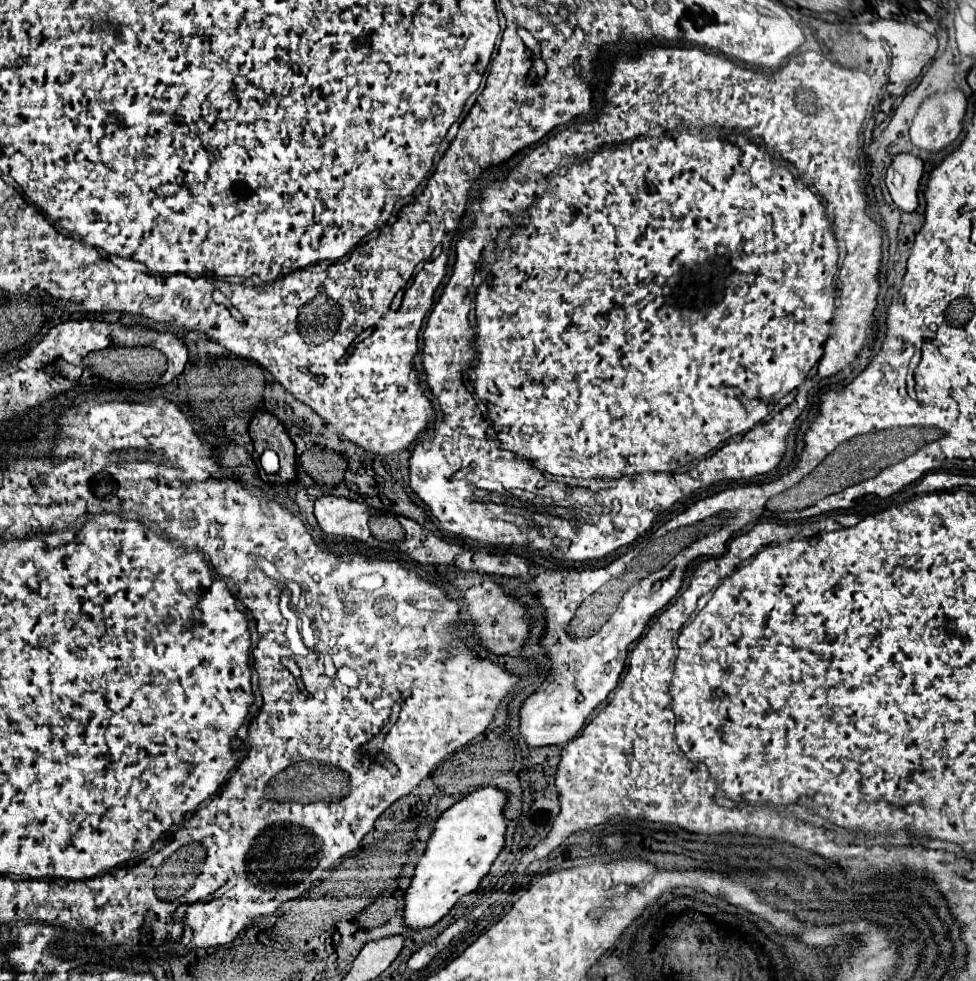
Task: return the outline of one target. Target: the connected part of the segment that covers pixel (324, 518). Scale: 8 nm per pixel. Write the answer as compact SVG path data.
M322 495L314 503L314 515L328 535L354 537L360 541L370 541L368 519L373 511L364 502L352 501L346 497Z

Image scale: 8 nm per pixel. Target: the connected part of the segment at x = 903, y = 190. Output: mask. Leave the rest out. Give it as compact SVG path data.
M898 153L886 173L886 187L902 211L918 207L918 185L922 177L922 159L912 153Z

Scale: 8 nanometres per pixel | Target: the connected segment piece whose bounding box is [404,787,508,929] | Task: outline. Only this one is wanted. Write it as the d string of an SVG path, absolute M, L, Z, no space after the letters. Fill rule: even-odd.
M482 787L480 791L472 791L466 797L462 797L458 803L454 803L450 809L446 809L438 821L436 829L428 841L426 853L420 857L418 867L414 871L414 879L404 893L404 923L410 929L424 929L438 923L452 907L454 903L472 891L480 887L480 881L490 873L492 863L500 855L500 851L506 845L506 819L504 819L504 807L508 803L508 797L498 787Z

